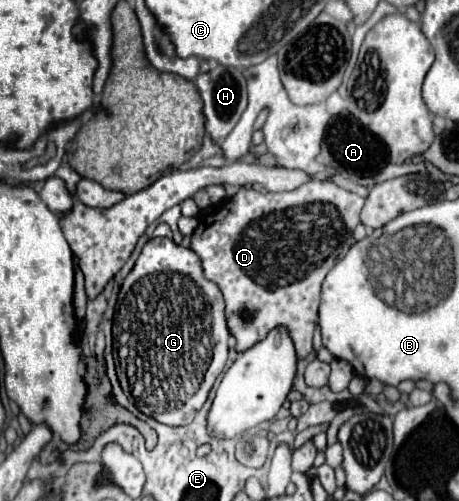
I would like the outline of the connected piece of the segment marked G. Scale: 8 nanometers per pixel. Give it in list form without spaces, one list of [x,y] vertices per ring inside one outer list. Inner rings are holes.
[[[153,237],[145,243],[133,271],[125,277],[115,305],[113,341],[117,345],[117,377],[135,407],[165,425],[187,425],[203,407],[215,379],[221,375],[229,353],[229,327],[221,289],[205,279],[201,259],[193,249],[175,245],[169,237]]]

